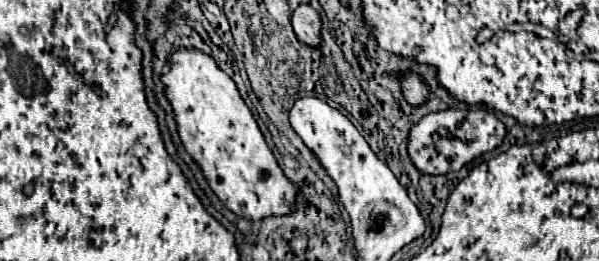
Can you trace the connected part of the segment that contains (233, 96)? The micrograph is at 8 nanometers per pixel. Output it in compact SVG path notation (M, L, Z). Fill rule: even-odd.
M184 48L172 54L170 72L164 74L162 80L176 114L180 140L188 154L200 164L222 204L234 214L252 220L292 214L296 210L296 186L278 166L232 78L204 52Z

